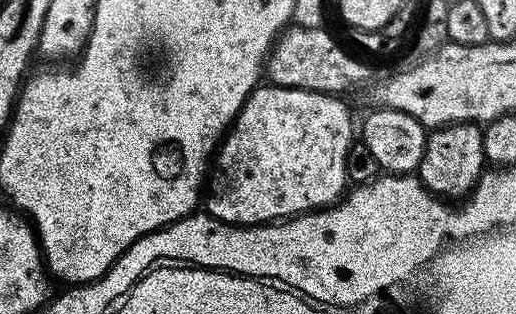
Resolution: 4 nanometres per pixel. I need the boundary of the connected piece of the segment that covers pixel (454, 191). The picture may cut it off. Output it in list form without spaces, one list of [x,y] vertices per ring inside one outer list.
[[[448,123],[428,132],[421,158],[419,178],[431,194],[445,201],[464,200],[477,186],[487,167],[483,153],[482,128],[476,123]]]

